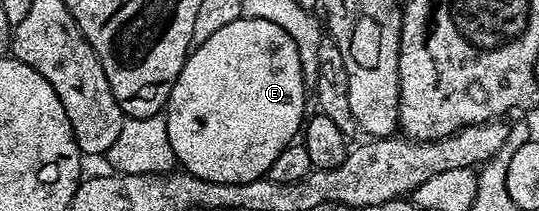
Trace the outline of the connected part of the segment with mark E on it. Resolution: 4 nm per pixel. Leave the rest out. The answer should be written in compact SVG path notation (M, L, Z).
M249 18L228 22L224 30L216 30L208 42L197 45L187 55L172 86L164 115L174 159L186 167L183 169L189 175L208 182L239 184L261 180L269 173L272 162L276 162L280 150L295 143L294 135L303 131L306 96L308 100L308 85L302 76L296 42L280 26Z

